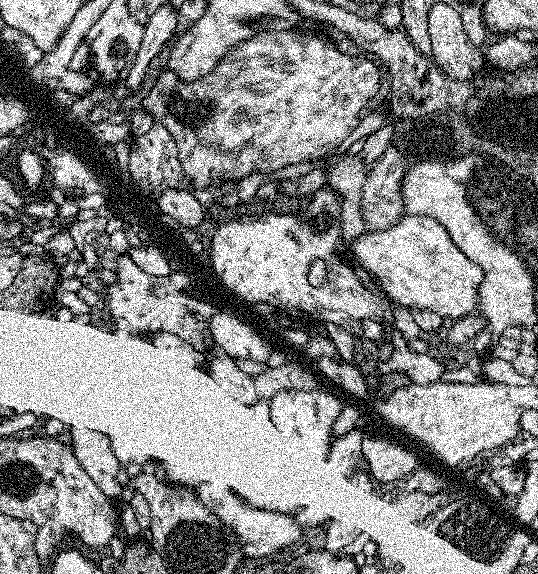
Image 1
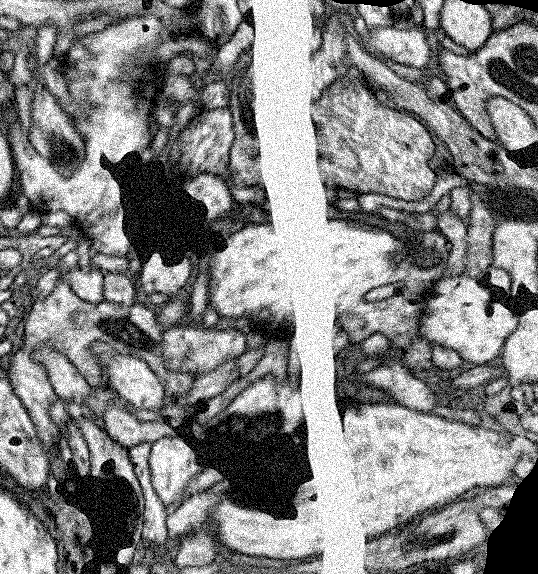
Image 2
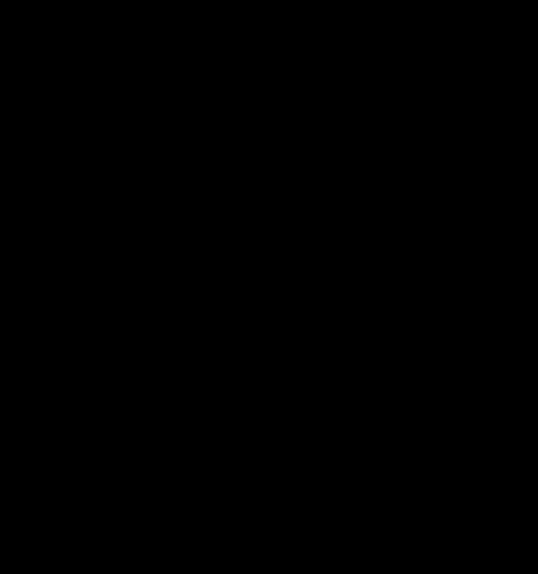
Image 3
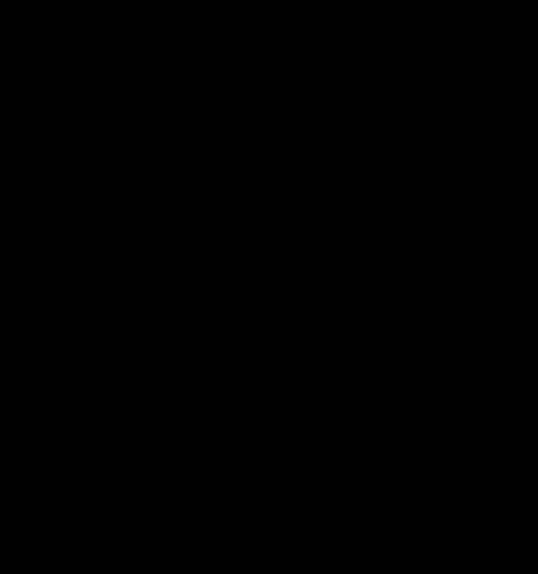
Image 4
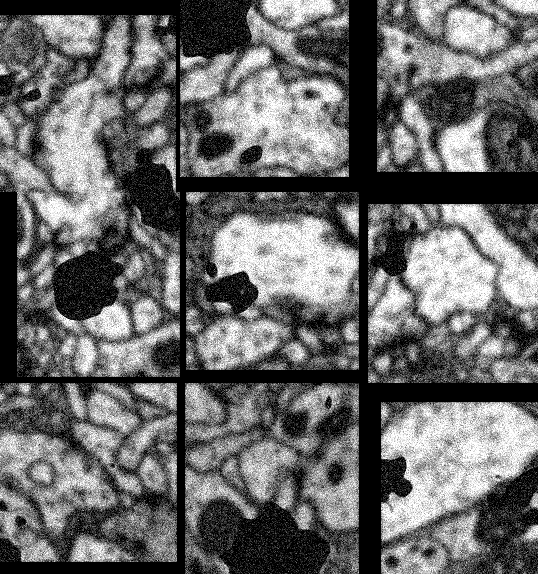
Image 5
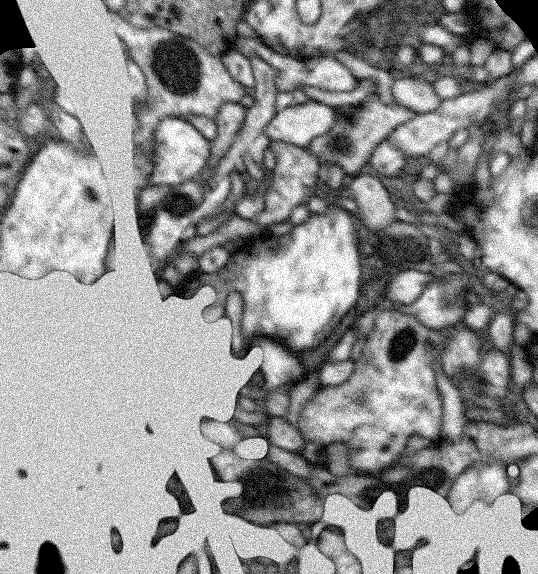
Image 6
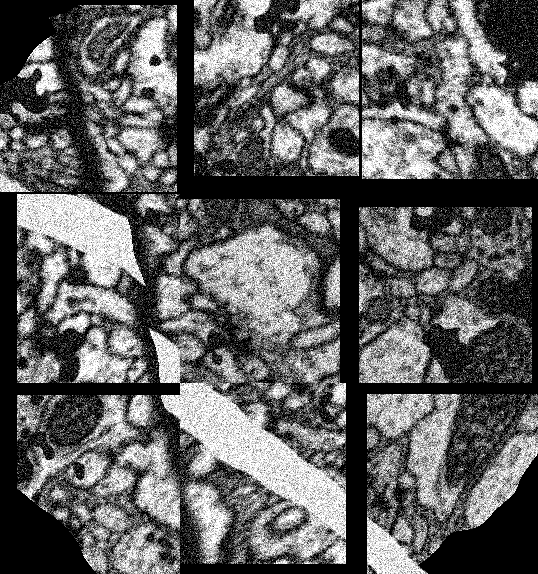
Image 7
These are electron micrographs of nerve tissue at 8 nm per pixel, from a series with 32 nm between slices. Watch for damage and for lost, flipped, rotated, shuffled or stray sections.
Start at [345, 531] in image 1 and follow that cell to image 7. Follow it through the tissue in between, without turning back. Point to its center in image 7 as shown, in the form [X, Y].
[112, 518]

